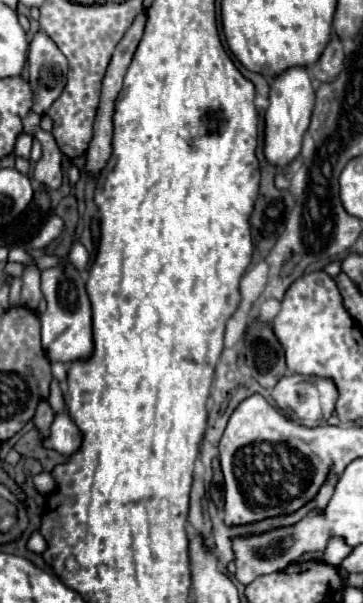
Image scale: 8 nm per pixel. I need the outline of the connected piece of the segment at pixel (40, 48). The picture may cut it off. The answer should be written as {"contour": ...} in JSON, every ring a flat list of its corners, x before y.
{"contour":[[37,32,29,48,29,84,33,88,33,112,43,116,67,84,67,58,55,42]]}

